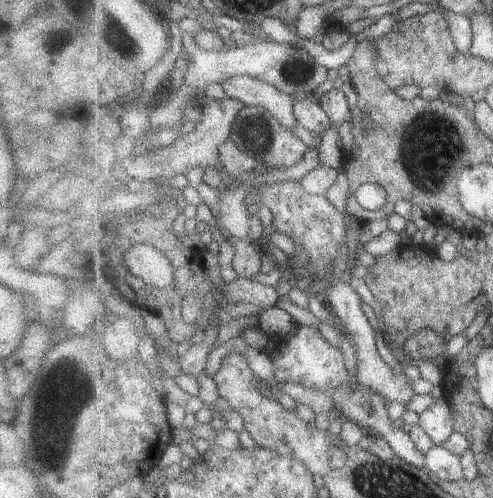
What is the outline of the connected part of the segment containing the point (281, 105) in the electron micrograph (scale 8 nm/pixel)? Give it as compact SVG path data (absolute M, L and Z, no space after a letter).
M233 76L221 83L225 96L237 99L246 105L257 105L268 109L281 121L281 124L292 129L295 118L295 102L289 94L252 76Z

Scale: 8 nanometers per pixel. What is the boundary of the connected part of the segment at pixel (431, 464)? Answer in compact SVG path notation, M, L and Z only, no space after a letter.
M435 445L429 450L422 468L430 474L435 474L442 481L455 482L465 479L465 470L463 470L460 455L453 454L443 445Z

